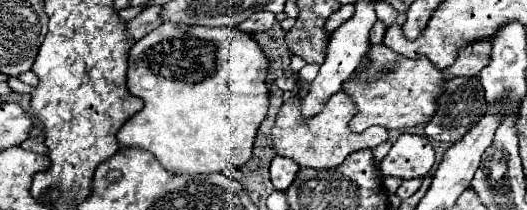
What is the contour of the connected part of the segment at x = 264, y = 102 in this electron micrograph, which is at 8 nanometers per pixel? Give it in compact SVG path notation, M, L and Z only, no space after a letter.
M163 23L155 31L151 31L147 37L139 39L131 51L129 51L129 71L127 71L127 87L133 95L141 97L145 101L145 107L135 113L119 131L117 139L123 147L141 147L151 151L163 167L167 167L171 173L189 173L189 175L201 175L201 173L215 173L225 171L229 167L243 167L251 159L253 141L257 135L259 125L263 123L267 111L269 111L269 87L265 83L269 69L269 59L265 51L259 47L259 43L253 39L253 35L239 31L237 27L189 27L189 25L177 25L177 23Z

